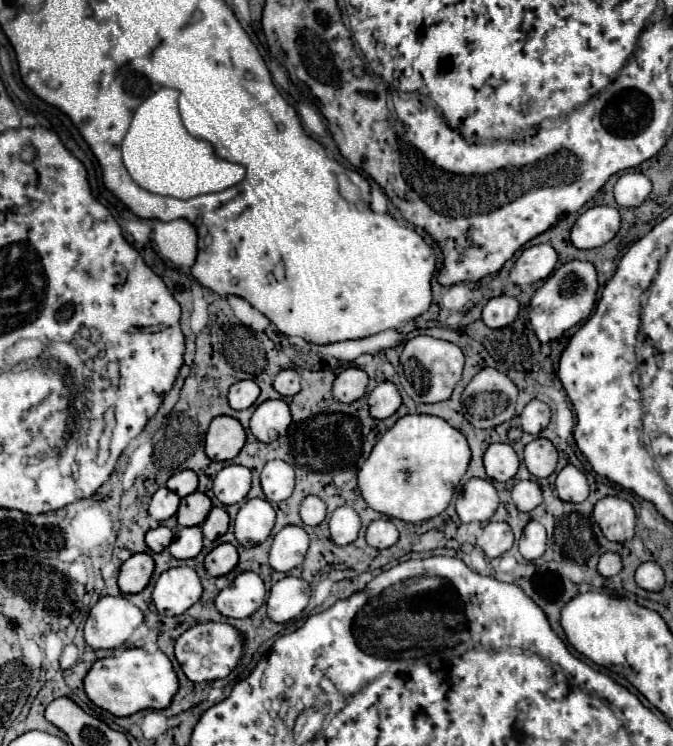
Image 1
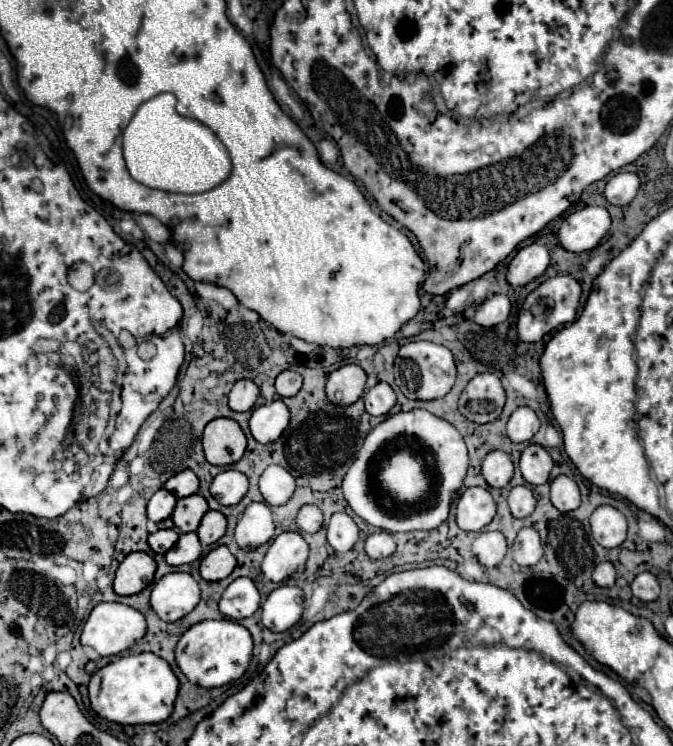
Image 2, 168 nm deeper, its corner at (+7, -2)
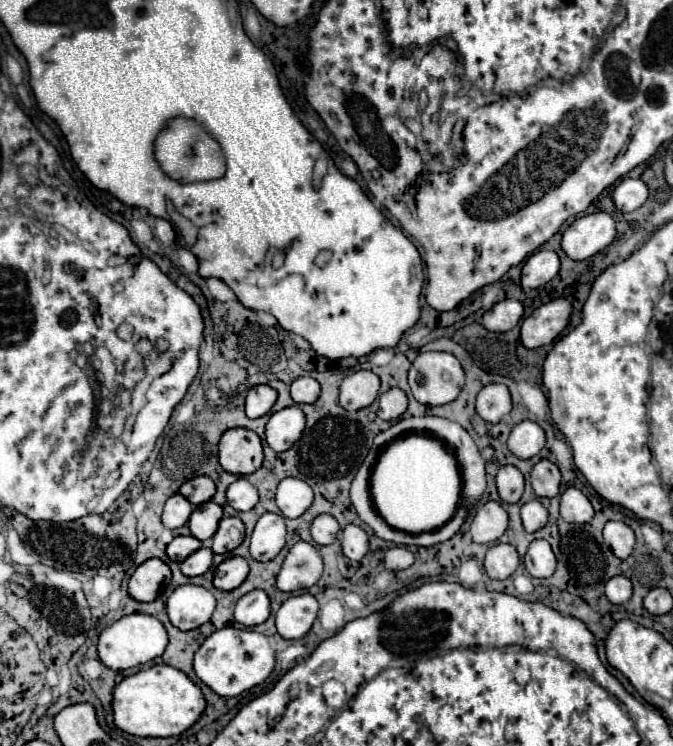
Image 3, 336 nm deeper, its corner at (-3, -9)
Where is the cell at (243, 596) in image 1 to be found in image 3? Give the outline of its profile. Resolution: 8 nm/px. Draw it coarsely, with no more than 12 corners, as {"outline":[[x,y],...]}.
{"outline":[[262,589],[246,593],[234,619],[254,627],[270,617],[270,599]]}

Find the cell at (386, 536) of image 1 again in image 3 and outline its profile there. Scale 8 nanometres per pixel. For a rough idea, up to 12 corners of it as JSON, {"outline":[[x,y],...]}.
{"outline":[[392,547],[384,553],[388,571],[400,571],[414,563],[406,547]]}

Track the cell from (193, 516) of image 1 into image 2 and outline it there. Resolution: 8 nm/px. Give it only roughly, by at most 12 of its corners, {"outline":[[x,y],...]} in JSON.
{"outline":[[200,494],[178,500],[172,520],[182,534],[198,530],[208,512]]}

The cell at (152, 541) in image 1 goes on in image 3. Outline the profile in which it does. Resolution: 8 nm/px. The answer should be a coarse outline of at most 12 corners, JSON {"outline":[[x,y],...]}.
{"outline":[[192,535],[174,537],[166,547],[170,561],[184,561],[202,547]]}

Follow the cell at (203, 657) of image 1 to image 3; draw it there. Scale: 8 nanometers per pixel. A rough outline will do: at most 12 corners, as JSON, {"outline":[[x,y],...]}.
{"outline":[[218,629],[194,671],[220,697],[262,683],[274,669],[266,635]]}

